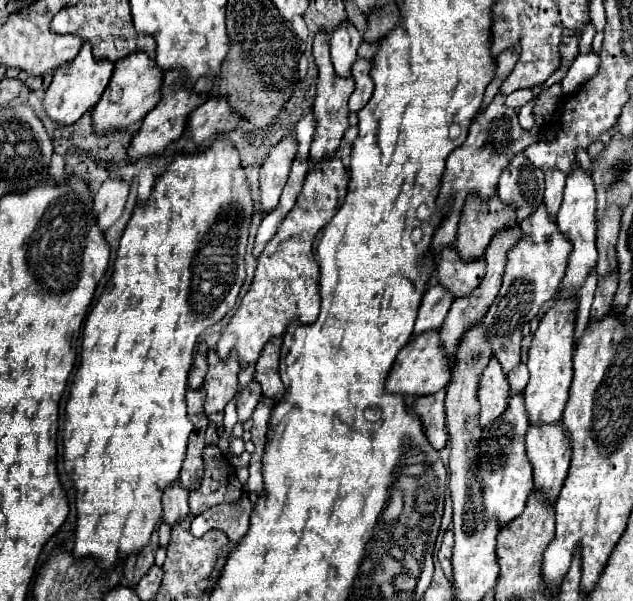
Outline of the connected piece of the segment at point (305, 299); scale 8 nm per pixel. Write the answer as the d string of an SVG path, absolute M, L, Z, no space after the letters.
M325 158L321 164L309 168L303 190L297 196L297 204L281 222L277 234L265 246L261 258L257 260L251 288L223 330L223 336L217 344L217 354L221 358L227 358L231 350L237 350L241 366L249 366L261 354L263 344L273 336L281 336L293 318L297 318L301 324L311 324L317 320L319 266L313 258L311 244L317 232L339 210L339 200L347 194L347 182L349 174L339 158Z

